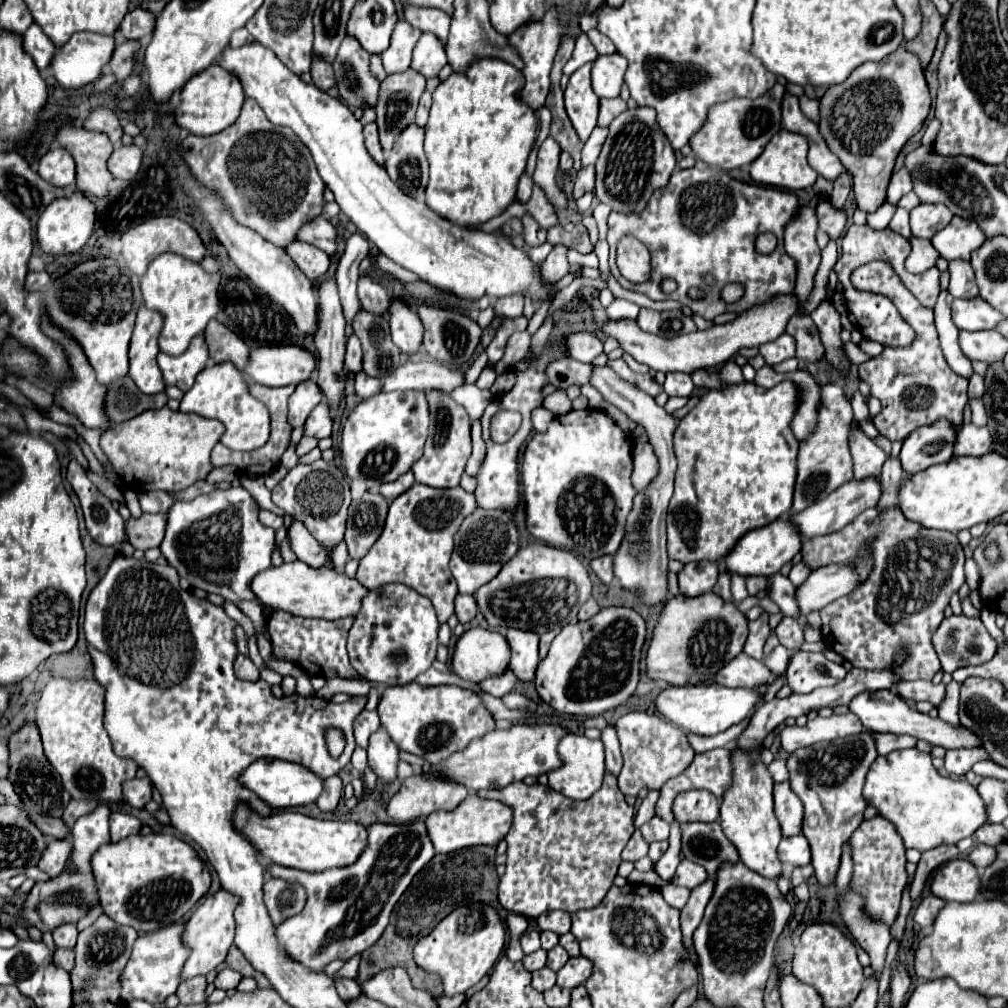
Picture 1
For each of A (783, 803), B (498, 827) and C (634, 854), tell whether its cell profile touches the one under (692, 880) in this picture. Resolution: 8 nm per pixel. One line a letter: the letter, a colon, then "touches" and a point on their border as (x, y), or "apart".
A: apart
B: apart
C: apart

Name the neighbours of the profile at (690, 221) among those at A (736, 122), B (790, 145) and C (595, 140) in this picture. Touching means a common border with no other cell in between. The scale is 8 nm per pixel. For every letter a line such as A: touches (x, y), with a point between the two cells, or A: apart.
A: touches (713, 166)
B: touches (773, 187)
C: apart

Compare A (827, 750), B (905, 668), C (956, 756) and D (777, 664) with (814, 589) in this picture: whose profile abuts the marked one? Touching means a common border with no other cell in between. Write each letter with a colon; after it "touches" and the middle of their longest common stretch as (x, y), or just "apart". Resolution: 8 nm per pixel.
A: apart
B: touches (856, 584)
C: apart
D: apart

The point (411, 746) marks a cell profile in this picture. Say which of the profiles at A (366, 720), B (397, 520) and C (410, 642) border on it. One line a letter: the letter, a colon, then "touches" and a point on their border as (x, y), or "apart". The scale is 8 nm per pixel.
A: touches (378, 717)
B: apart
C: touches (397, 685)

